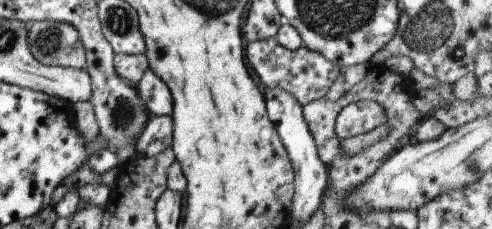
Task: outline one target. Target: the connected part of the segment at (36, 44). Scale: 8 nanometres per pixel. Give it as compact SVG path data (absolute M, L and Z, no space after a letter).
M41 21L27 26L26 43L33 58L49 67L86 66L86 58L78 32L67 23Z

